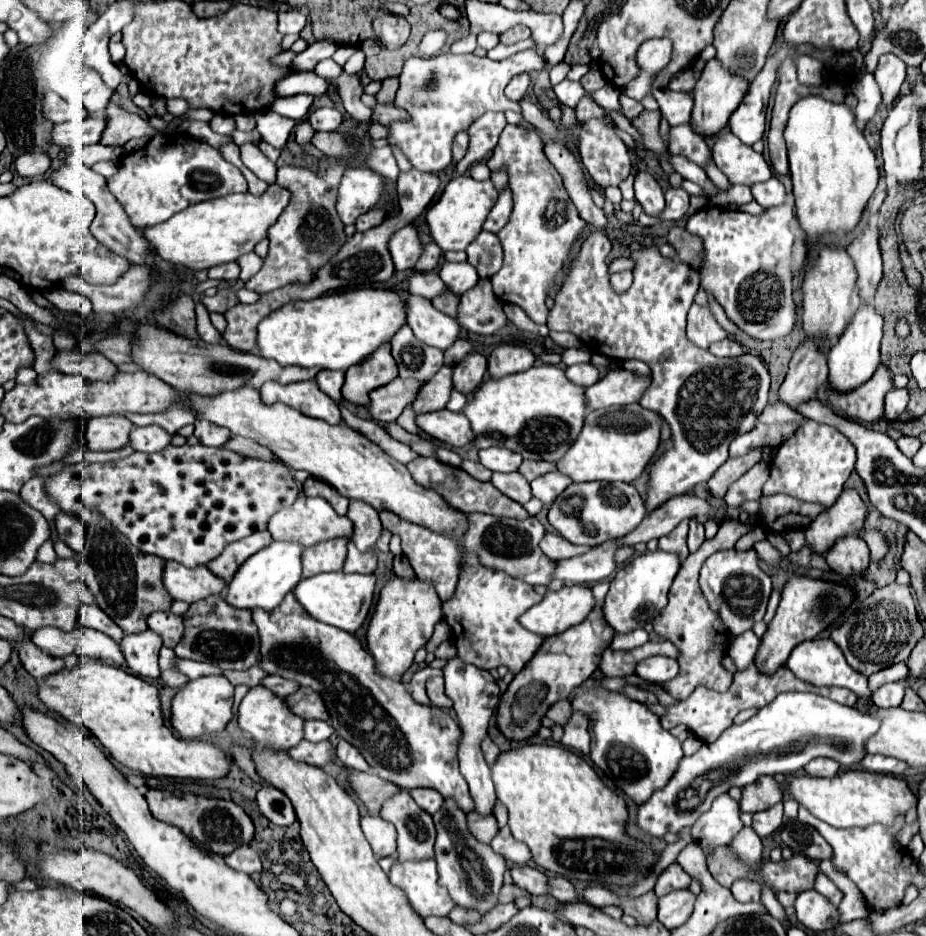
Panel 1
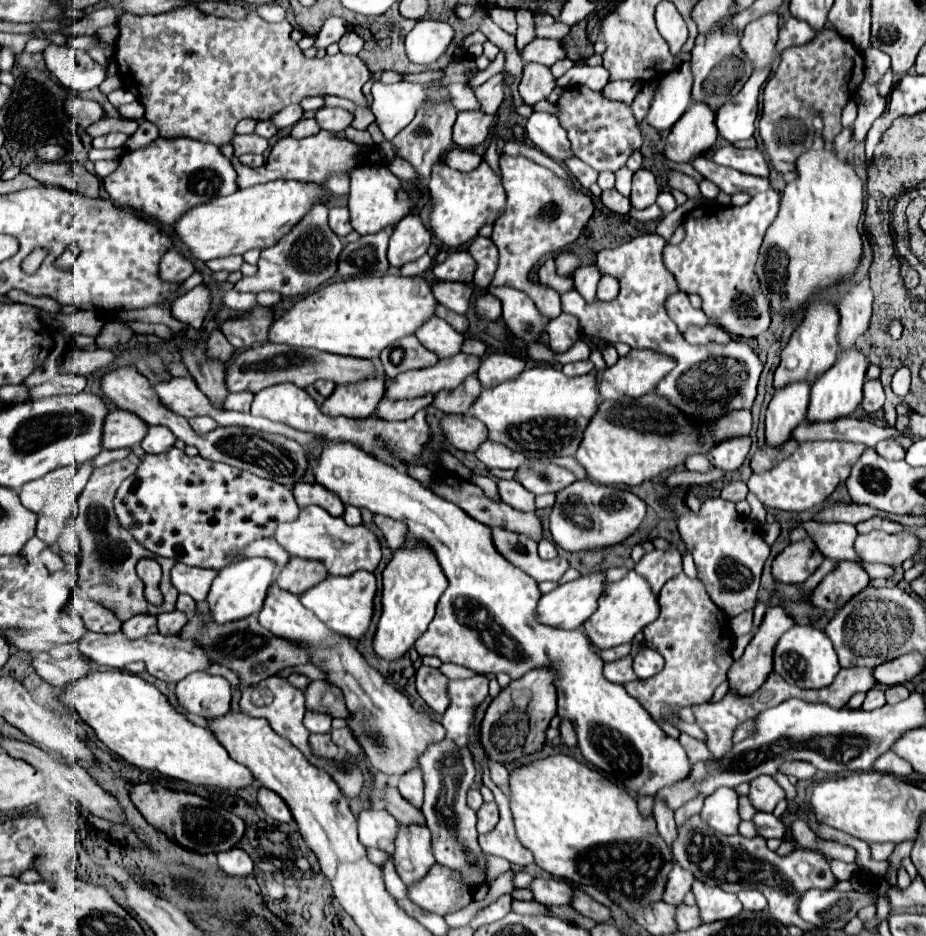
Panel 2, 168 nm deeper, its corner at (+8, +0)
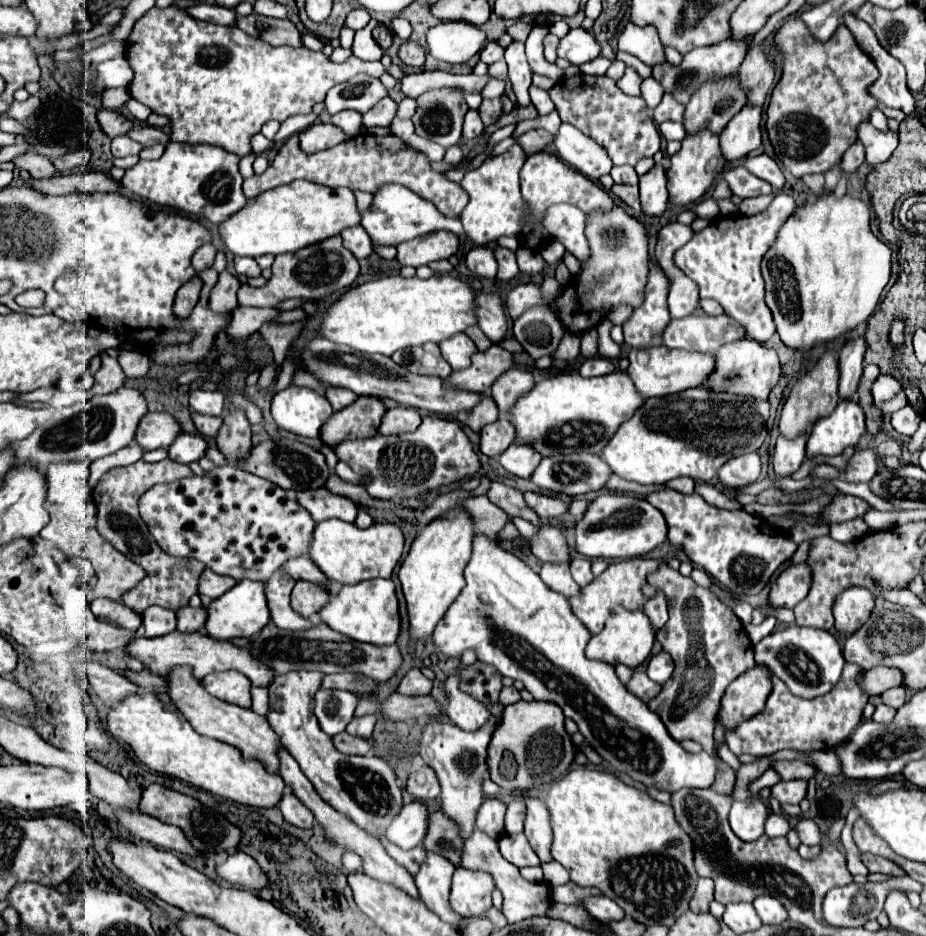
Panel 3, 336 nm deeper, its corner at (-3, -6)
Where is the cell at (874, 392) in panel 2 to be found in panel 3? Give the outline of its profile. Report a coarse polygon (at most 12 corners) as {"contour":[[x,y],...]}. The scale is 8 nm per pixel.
{"contour":[[880,374],[872,384],[874,404],[884,414],[908,402],[894,376]]}

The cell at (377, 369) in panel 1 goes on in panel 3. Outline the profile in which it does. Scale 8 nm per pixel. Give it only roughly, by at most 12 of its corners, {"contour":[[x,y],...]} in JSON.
{"contour":[[360,396],[334,412],[320,440],[344,440],[378,434],[386,408],[378,398]]}

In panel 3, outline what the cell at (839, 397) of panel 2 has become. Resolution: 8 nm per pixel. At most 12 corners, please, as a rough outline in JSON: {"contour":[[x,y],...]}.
{"contour":[[856,398],[840,400],[814,424],[806,456],[838,456],[856,446],[864,412]]}

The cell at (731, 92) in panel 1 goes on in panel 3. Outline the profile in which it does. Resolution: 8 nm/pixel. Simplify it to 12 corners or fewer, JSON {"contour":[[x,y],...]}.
{"contour":[[712,132],[686,136],[670,158],[670,206],[690,206],[722,174]]}

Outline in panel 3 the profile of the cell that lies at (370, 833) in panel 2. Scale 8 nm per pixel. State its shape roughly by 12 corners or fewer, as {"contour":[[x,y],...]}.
{"contour":[[410,802],[388,826],[400,848],[418,846],[428,830],[430,810]]}

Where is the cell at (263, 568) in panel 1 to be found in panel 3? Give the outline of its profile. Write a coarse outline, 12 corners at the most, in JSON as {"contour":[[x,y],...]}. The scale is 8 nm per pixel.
{"contour":[[264,582],[210,602],[204,632],[250,638],[270,622]]}

